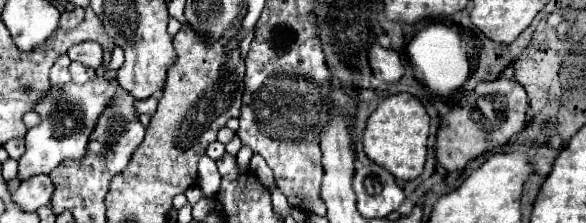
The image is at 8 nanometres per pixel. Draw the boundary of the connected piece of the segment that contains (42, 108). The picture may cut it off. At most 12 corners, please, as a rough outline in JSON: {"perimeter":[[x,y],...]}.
{"perimeter":[[106,76],[50,90],[28,130],[18,178],[84,156],[114,96]]}

